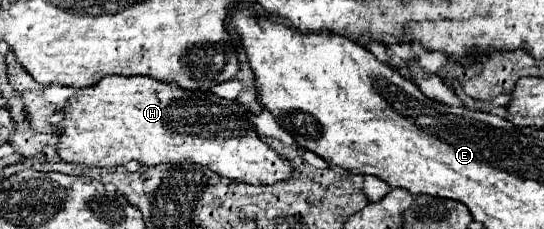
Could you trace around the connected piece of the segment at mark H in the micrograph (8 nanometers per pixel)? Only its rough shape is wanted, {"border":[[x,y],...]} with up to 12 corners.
{"border":[[109,75],[61,109],[57,155],[199,163],[271,185],[291,163],[239,103]]}

